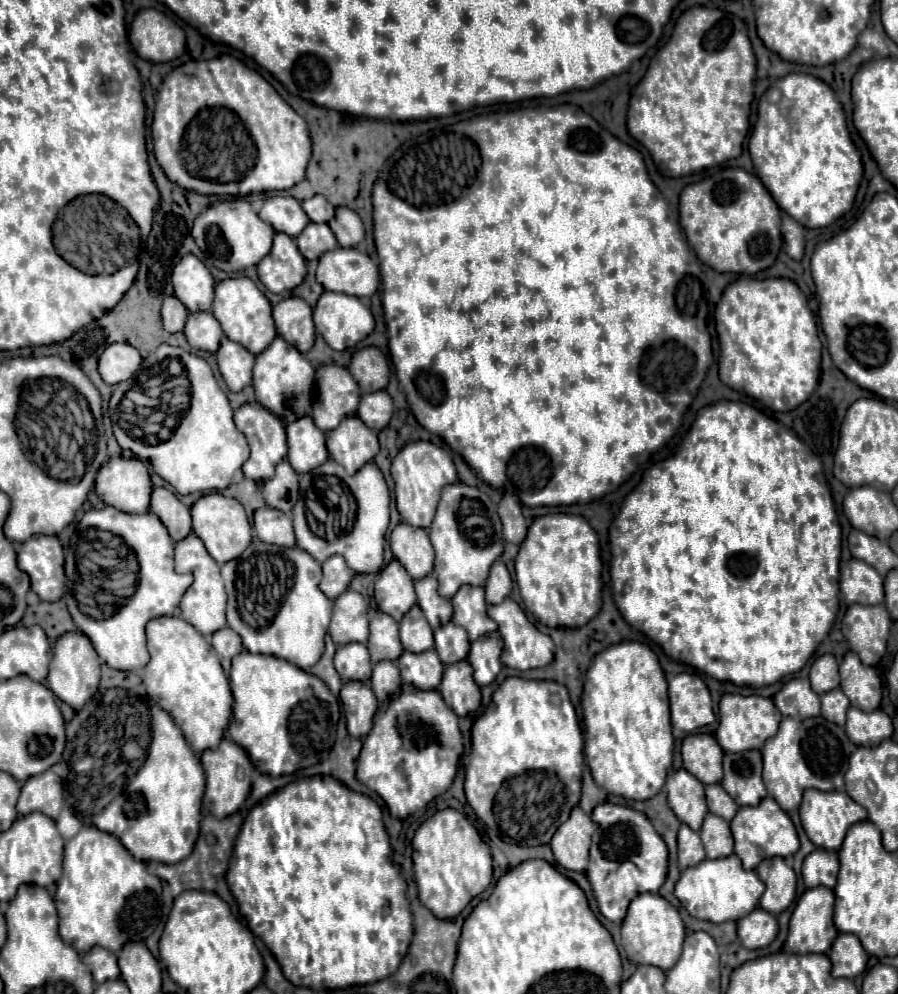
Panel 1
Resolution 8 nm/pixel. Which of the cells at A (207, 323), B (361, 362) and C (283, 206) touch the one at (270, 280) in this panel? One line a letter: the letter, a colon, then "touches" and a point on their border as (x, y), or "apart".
A: apart
B: apart
C: touches (285, 234)

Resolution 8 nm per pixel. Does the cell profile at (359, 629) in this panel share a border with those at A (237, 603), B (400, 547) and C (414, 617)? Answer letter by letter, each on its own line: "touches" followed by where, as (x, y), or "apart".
A: touches (331, 616)
B: apart
C: apart

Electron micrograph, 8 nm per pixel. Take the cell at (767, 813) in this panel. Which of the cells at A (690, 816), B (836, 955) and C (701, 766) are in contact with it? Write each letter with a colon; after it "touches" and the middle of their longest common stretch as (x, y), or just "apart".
A: apart
B: apart
C: apart

